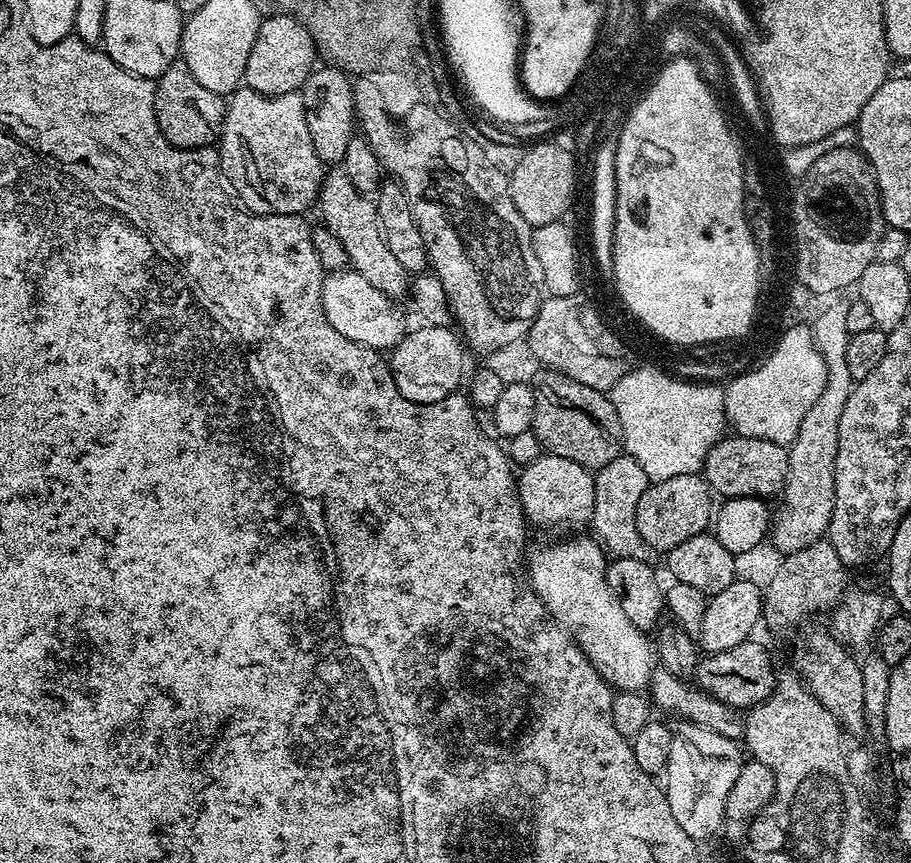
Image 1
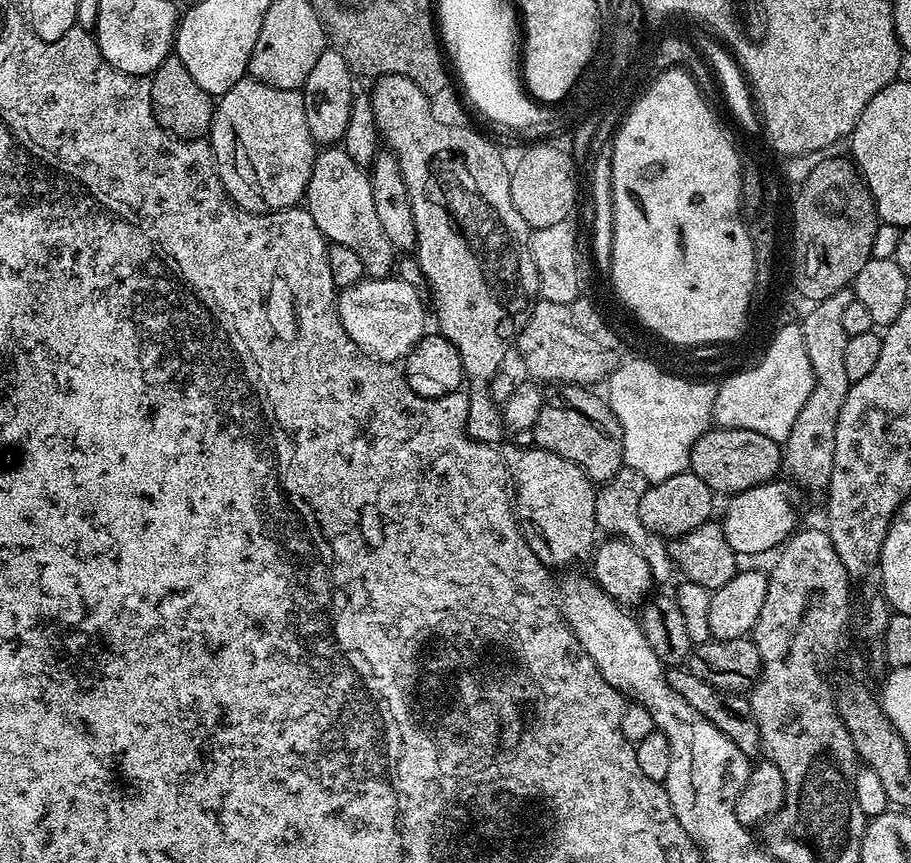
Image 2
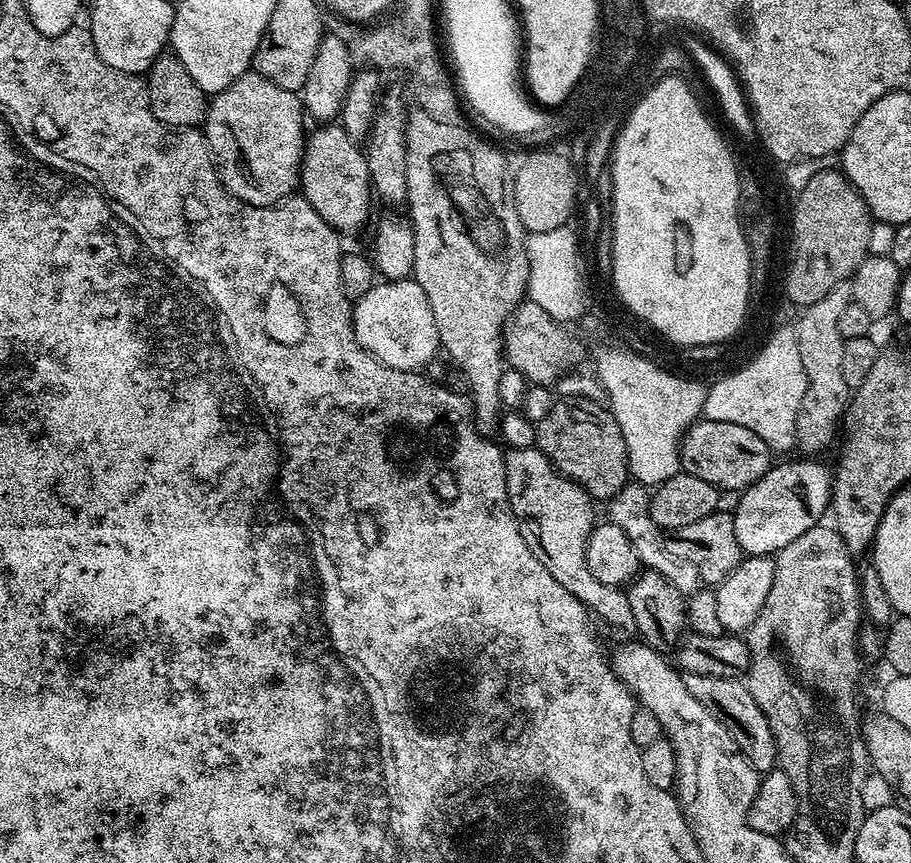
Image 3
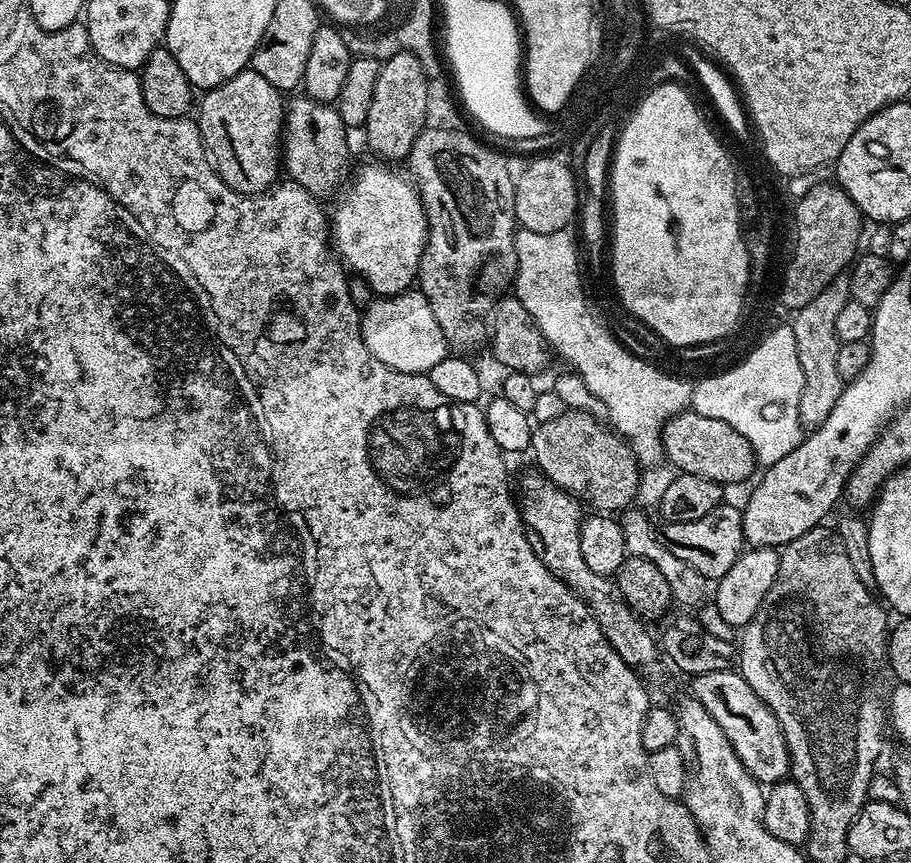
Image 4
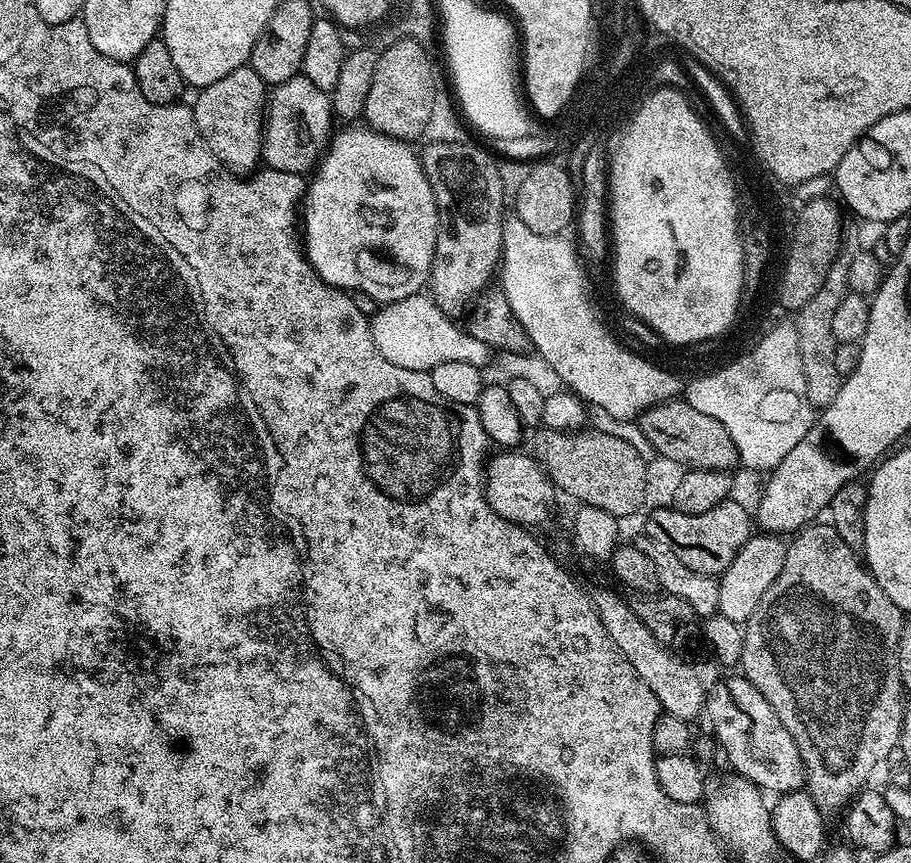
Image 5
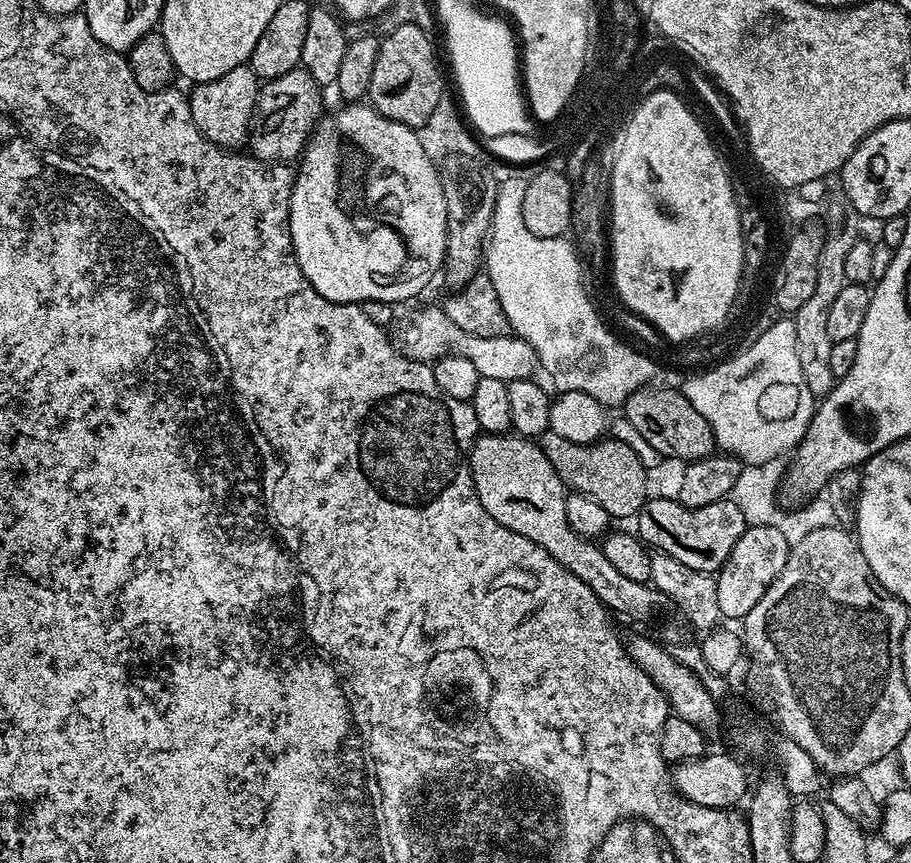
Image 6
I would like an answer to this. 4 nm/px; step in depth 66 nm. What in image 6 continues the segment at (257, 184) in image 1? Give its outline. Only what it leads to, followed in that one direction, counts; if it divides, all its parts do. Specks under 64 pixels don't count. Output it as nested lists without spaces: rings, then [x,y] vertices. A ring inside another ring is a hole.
[[[248,64],[234,66],[222,78],[214,78],[205,84],[195,85],[188,96],[188,105],[192,111],[198,130],[210,142],[229,150],[239,149],[247,141],[248,129],[252,118],[252,107],[256,105],[258,78]]]

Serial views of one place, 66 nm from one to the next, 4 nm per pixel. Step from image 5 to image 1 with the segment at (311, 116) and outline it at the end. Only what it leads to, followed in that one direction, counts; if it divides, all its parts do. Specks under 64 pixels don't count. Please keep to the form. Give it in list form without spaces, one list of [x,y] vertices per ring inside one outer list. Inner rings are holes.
[[[342,170],[332,171],[325,175],[324,184],[320,188],[318,209],[320,208],[322,224],[342,242],[351,271],[362,274],[362,278],[366,278],[370,286],[382,290],[382,294],[393,298],[399,298],[403,292],[405,295],[410,288],[410,274],[390,251],[388,233],[384,231],[380,221],[380,211],[376,208],[375,199],[358,191],[354,182],[350,182],[350,178]]]

